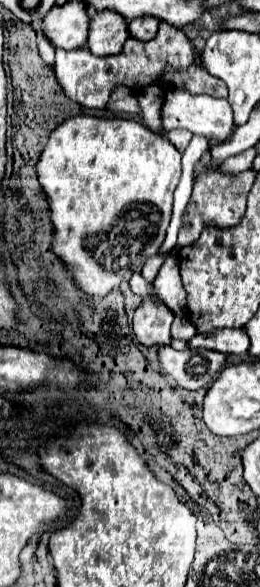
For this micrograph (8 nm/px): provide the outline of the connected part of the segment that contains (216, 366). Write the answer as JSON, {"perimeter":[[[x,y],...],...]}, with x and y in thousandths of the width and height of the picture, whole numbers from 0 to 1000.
{"perimeter":[[[612,589],[612,620],[619,627],[696,658],[719,664],[765,664],[765,661],[796,661],[827,651],[827,644],[842,641],[858,617],[865,617],[865,603],[850,600],[819,600],[819,613],[804,613],[804,630],[796,637],[765,637],[765,641],[735,641],[719,634],[719,617],[735,610],[735,596],[673,596],[665,589]]]}

